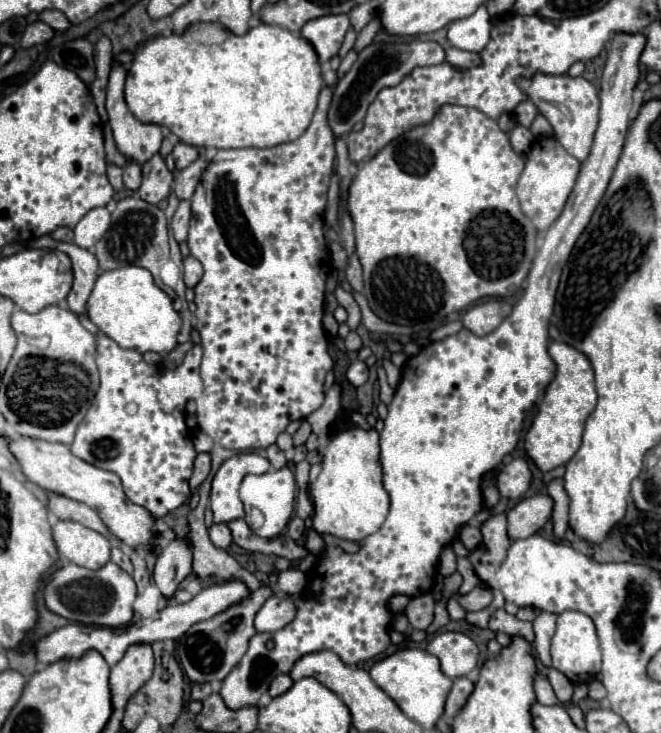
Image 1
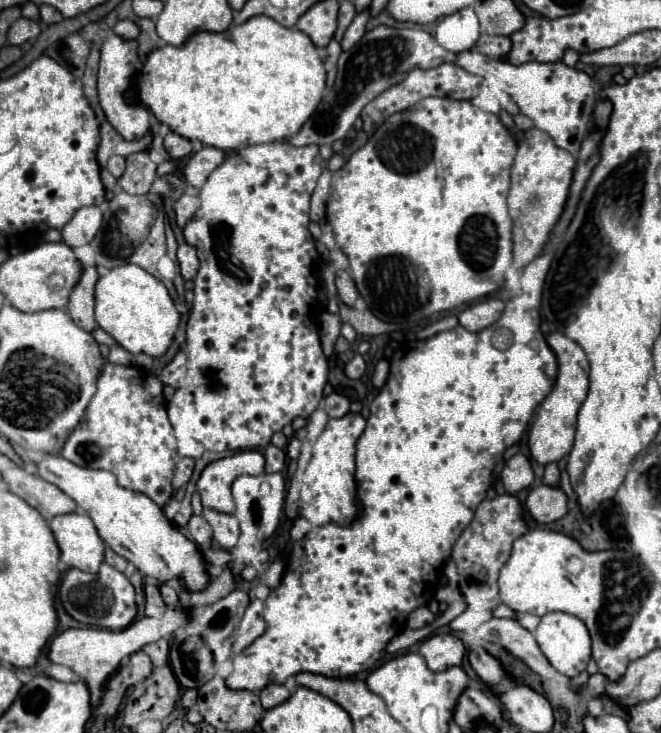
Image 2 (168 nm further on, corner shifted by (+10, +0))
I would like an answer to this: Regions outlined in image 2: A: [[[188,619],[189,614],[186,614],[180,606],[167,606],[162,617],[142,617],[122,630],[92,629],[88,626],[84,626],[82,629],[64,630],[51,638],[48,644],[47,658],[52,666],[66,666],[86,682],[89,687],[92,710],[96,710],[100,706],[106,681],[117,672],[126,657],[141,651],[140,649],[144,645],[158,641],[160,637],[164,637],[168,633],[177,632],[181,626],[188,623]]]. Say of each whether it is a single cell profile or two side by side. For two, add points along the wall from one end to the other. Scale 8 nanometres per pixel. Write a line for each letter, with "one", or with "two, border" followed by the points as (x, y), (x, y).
A: one

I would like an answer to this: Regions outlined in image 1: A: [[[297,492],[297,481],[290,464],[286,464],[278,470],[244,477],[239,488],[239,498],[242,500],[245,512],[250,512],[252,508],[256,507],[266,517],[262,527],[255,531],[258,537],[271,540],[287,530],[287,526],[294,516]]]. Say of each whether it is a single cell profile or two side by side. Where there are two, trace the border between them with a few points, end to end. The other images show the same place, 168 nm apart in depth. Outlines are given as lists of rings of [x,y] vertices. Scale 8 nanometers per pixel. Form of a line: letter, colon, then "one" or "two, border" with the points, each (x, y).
A: one

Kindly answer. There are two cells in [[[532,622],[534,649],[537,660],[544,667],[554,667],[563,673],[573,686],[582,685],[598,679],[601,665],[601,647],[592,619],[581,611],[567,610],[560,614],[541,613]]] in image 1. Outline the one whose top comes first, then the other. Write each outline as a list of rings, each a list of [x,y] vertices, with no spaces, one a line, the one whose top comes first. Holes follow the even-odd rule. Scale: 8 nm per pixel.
[[[567,610],[558,614],[556,631],[550,646],[554,669],[563,673],[573,686],[598,679],[601,665],[601,649],[592,619],[581,611]]]
[[[545,612],[535,618],[532,625],[535,635],[533,644],[537,660],[543,663],[544,667],[550,668],[552,666],[550,646],[556,631],[558,614]]]

